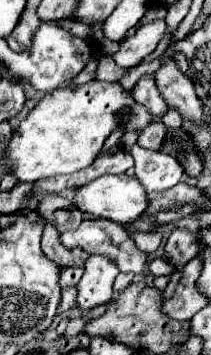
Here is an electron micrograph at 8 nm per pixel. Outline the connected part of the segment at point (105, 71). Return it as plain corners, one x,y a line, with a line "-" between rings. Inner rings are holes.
105,55
99,59
99,67
97,67
97,79
101,81
119,81
129,69
123,69
123,67
115,67
115,61

